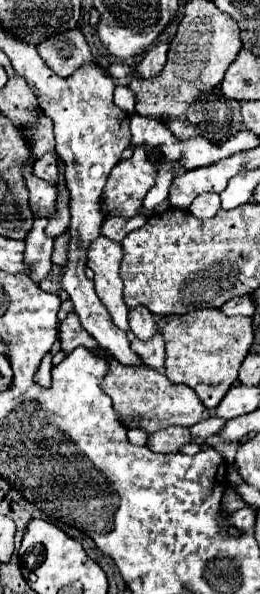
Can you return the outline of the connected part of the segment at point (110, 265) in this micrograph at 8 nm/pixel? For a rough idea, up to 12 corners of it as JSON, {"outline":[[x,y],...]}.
{"outline":[[98,236],[88,248],[96,294],[128,330],[118,272],[120,242]]}

